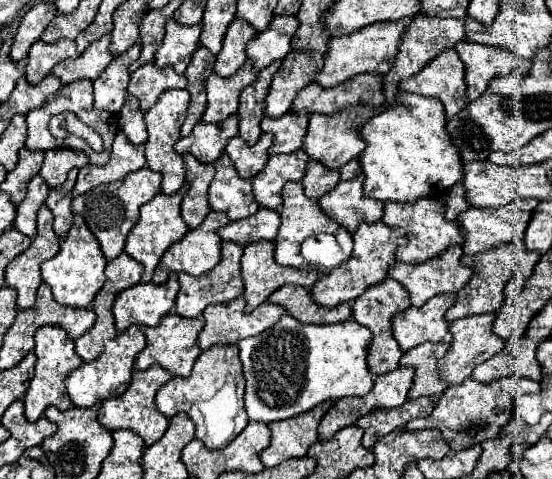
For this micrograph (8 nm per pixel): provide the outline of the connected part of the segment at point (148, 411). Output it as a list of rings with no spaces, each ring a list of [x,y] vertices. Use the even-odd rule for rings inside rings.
[[[151,365],[145,371],[133,371],[133,381],[131,381],[129,389],[121,397],[113,397],[113,399],[103,401],[99,415],[97,415],[99,423],[109,431],[131,429],[145,441],[145,447],[153,445],[155,441],[159,441],[163,437],[163,433],[167,431],[167,423],[169,423],[167,417],[161,415],[157,405],[155,405],[155,393],[159,391],[161,385],[165,385],[171,379],[173,379],[173,375],[169,371],[165,371],[161,365]]]

